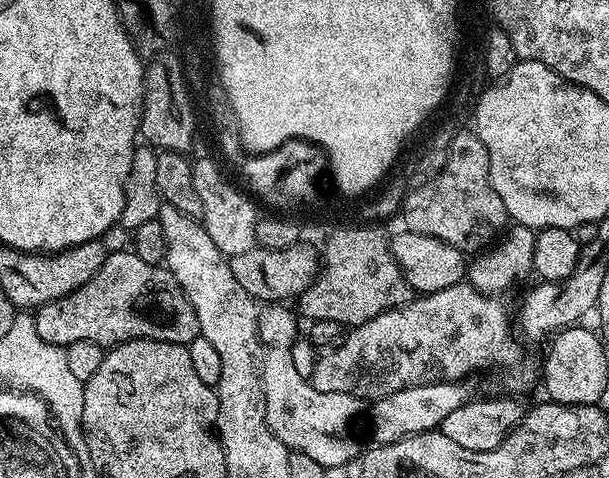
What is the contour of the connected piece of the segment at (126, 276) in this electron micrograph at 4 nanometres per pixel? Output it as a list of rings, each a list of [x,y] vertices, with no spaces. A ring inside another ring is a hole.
[[[117,250],[114,254],[113,251],[106,253],[103,268],[99,268],[99,272],[95,272],[95,276],[87,280],[87,284],[75,288],[75,292],[36,307],[32,320],[39,337],[47,340],[47,344],[62,348],[79,340],[91,340],[102,348],[112,348],[136,338],[184,346],[199,337],[195,312],[168,268],[164,265],[147,264],[147,260],[139,260],[137,254],[125,250]]]

